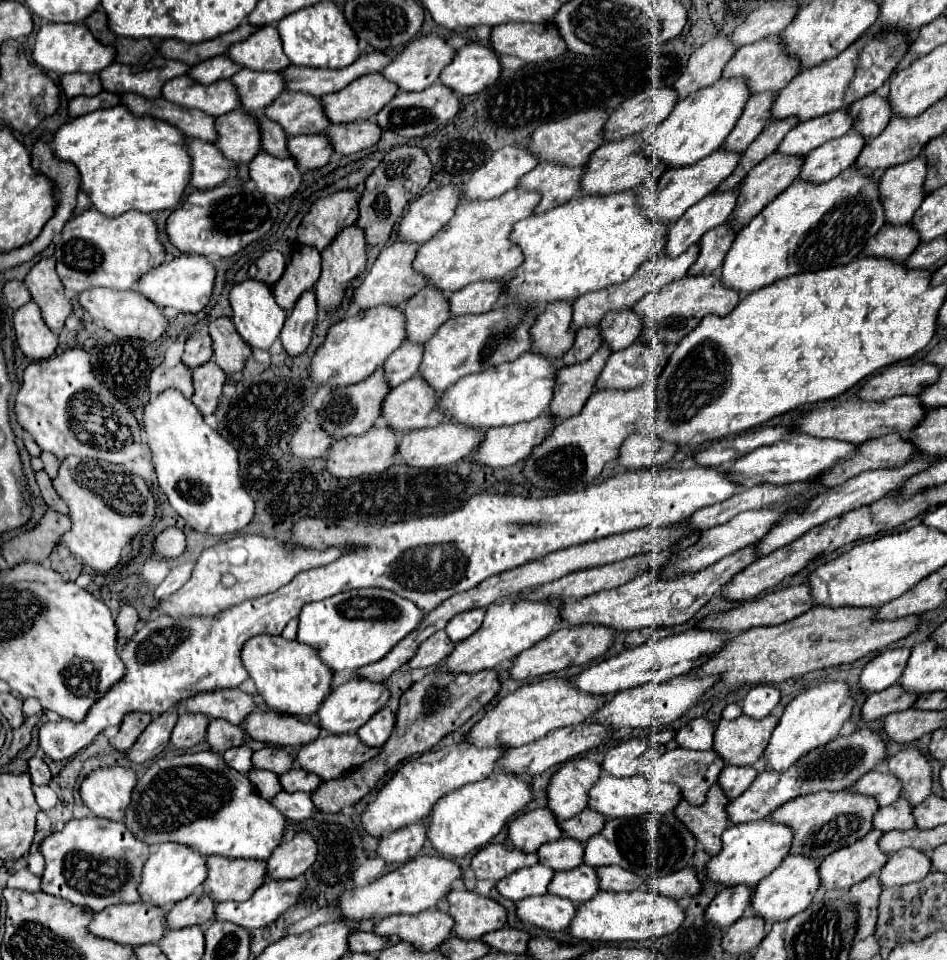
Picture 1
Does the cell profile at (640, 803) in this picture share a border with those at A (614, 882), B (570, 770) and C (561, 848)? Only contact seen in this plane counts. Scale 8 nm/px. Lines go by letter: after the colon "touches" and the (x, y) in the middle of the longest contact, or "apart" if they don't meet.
A: apart
B: touches (588, 791)
C: apart

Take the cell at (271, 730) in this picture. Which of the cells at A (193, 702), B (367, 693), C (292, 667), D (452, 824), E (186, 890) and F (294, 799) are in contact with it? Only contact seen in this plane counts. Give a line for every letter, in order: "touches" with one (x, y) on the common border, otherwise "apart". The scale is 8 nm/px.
A: touches (246, 715)
B: touches (316, 724)
C: touches (289, 714)
D: apart
E: apart
F: apart

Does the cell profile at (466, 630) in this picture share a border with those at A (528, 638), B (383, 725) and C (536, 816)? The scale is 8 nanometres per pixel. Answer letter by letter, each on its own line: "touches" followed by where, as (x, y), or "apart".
A: touches (476, 630)
B: apart
C: apart

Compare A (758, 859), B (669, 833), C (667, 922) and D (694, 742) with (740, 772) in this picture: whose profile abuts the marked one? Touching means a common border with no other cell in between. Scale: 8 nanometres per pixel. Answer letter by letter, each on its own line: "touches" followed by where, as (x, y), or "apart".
A: apart
B: apart
C: apart
D: apart

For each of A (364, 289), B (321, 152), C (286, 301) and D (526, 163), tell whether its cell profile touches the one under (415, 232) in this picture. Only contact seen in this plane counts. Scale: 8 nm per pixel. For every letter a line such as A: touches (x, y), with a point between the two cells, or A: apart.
A: touches (408, 242)
B: apart
C: apart
D: touches (460, 193)

